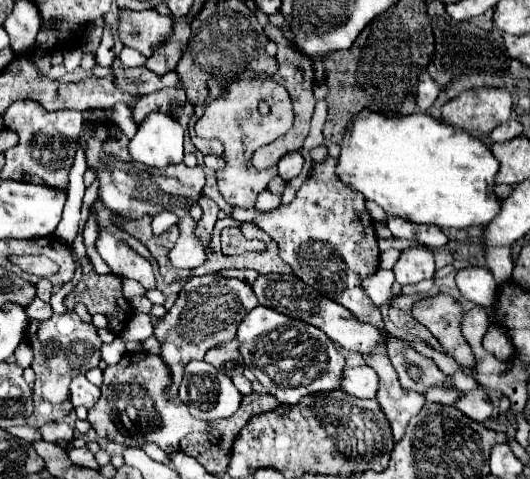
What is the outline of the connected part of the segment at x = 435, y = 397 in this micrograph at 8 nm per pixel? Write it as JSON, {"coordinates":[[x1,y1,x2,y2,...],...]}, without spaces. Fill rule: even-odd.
{"coordinates":[[447,377,447,385,437,385,435,389,429,389,425,393,427,401,435,401,435,403,443,403,443,405,453,405,457,401,457,389,451,381,451,377]]}

